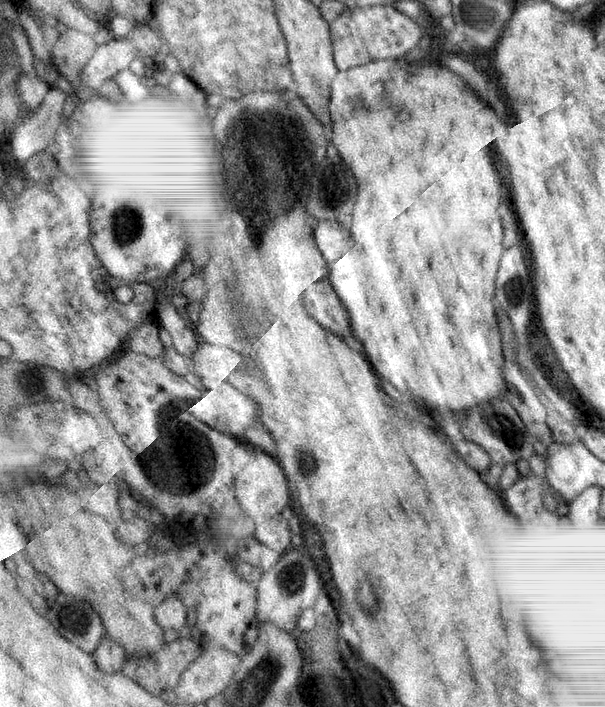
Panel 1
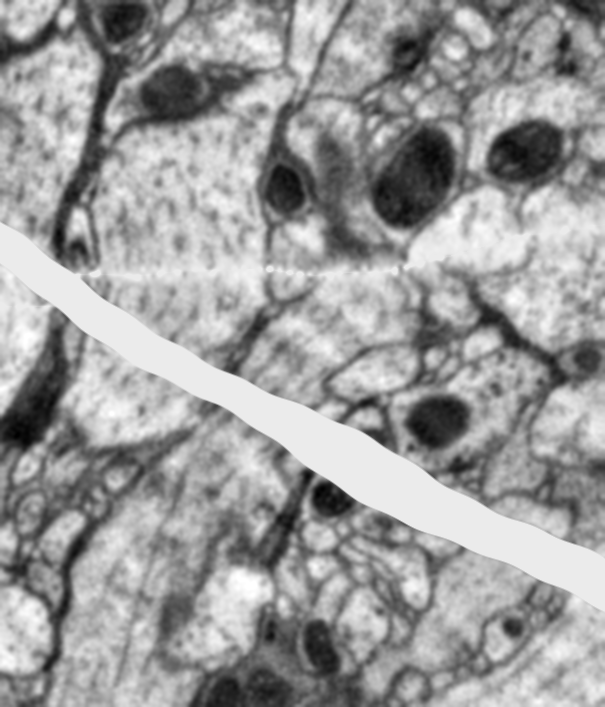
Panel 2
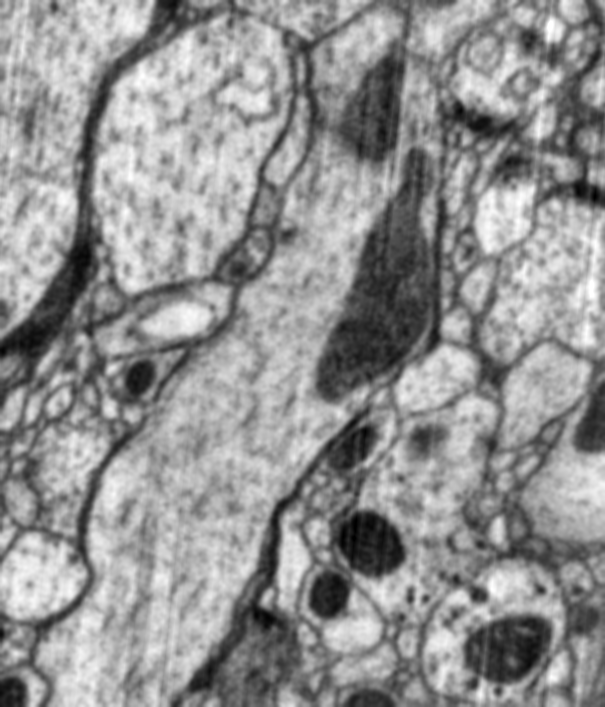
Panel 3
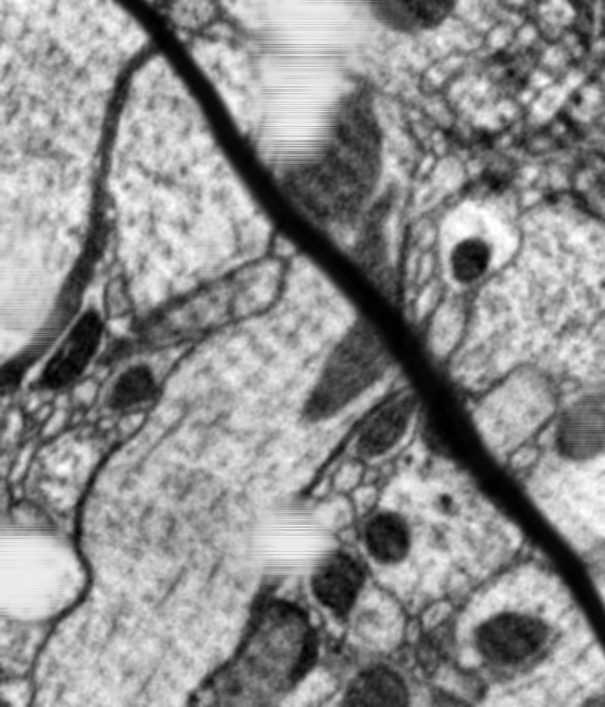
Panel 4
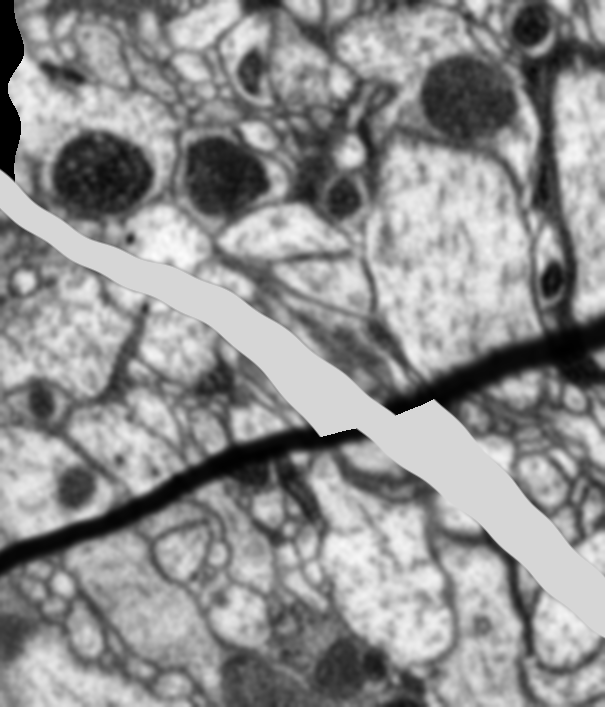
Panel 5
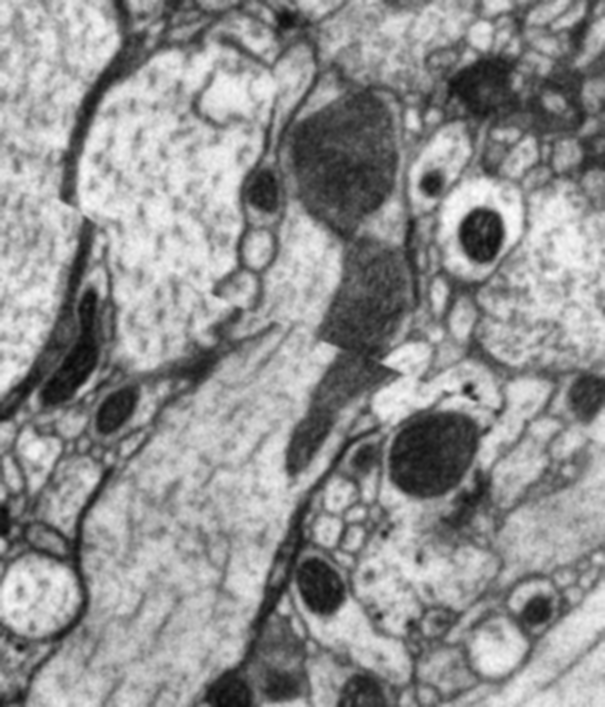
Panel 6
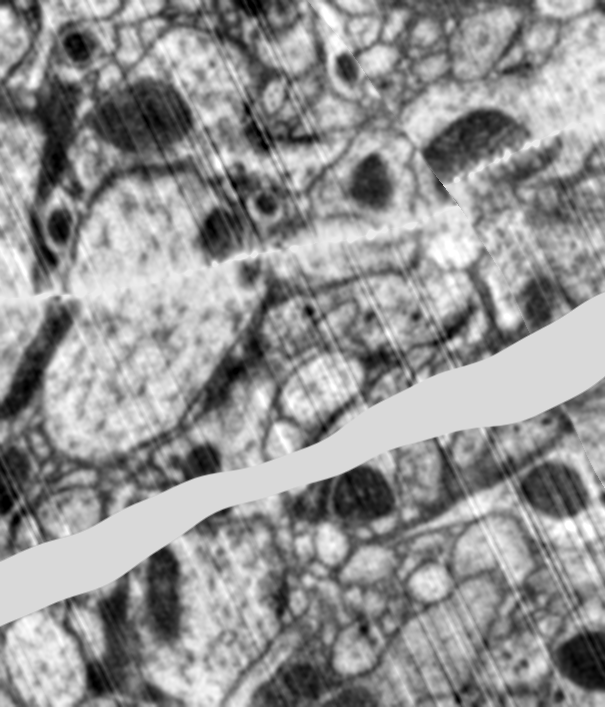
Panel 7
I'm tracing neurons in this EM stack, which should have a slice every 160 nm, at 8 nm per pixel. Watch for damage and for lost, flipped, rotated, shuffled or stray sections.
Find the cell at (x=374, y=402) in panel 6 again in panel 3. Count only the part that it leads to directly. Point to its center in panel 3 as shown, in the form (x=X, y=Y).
(x=430, y=382)

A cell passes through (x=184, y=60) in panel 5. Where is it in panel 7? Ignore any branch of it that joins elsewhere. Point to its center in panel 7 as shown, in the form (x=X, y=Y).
(x=379, y=59)

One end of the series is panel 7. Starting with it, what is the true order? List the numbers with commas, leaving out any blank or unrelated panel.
7, 5, 2, 1, 6, 4, 3

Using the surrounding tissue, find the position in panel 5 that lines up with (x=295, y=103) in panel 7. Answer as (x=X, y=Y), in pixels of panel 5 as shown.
(x=317, y=85)

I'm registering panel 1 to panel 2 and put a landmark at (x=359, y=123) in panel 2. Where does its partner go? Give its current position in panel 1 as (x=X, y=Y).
(x=258, y=129)

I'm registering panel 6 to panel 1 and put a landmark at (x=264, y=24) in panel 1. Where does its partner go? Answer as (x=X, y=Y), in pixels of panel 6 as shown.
(x=340, y=28)

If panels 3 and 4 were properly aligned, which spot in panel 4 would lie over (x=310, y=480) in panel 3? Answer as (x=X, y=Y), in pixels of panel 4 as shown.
(x=334, y=463)

